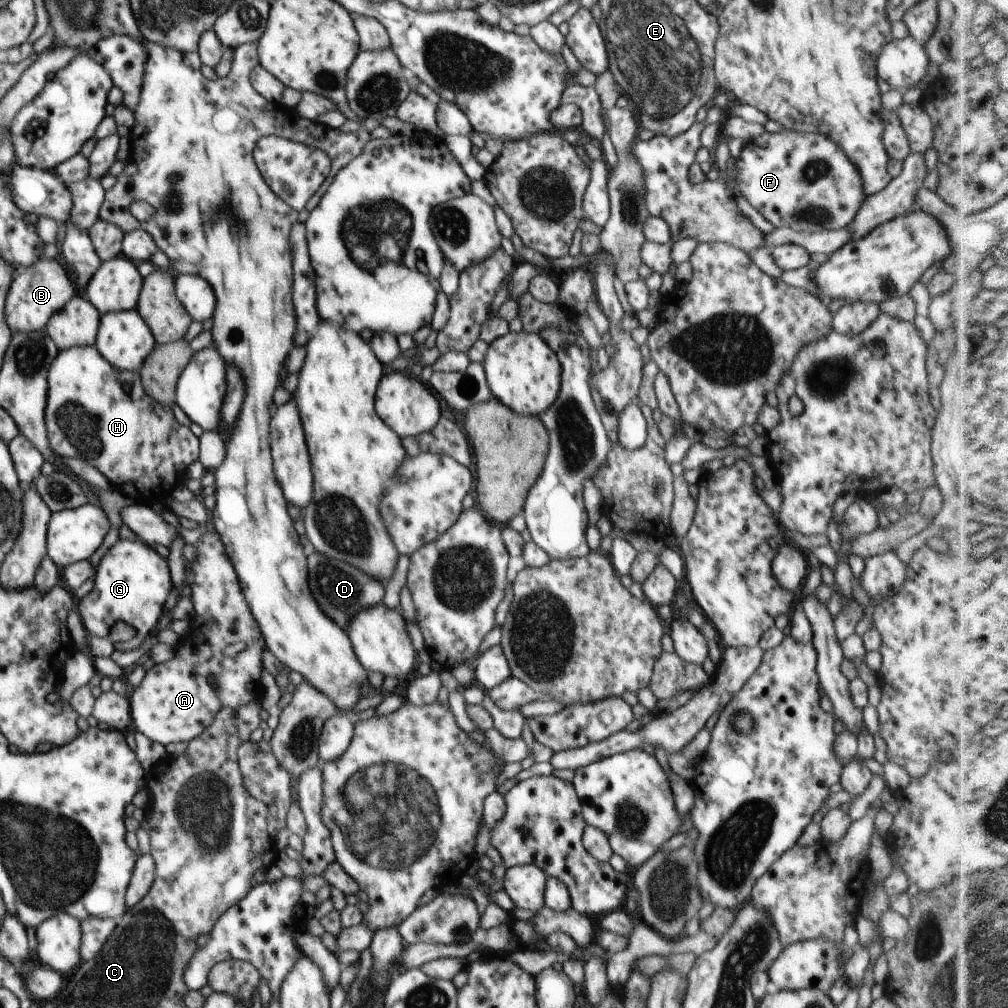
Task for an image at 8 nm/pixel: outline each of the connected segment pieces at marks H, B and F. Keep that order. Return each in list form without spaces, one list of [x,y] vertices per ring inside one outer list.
[[[86,345],[59,351],[50,365],[47,381],[48,390],[45,421],[47,422],[47,432],[53,451],[64,459],[80,458],[93,467],[96,467],[104,476],[106,476],[106,478],[108,478],[116,489],[128,498],[132,498],[137,505],[152,506],[153,504],[159,504],[166,508],[167,503],[170,503],[173,498],[172,491],[175,488],[183,486],[183,482],[187,479],[188,467],[194,461],[199,460],[199,438],[190,431],[190,427],[178,423],[170,405],[159,403],[146,394],[139,371],[117,369],[98,352],[98,349],[94,345]]]
[[[42,258],[27,269],[15,270],[13,281],[6,295],[6,322],[12,333],[44,331],[50,317],[60,312],[71,298],[79,293],[70,282],[66,270],[56,259]]]
[[[788,129],[776,133],[764,131],[748,141],[736,159],[736,166],[736,182],[742,196],[776,229],[789,228],[797,233],[812,234],[847,228],[866,198],[858,167],[839,144],[825,134],[799,133]]]

